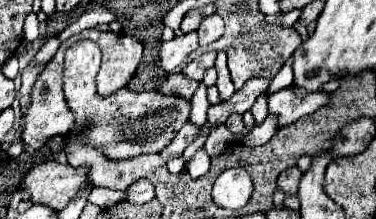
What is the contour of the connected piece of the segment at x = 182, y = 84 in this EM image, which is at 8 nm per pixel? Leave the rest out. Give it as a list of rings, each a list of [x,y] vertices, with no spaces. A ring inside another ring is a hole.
[[[174,73],[174,75],[168,75],[168,79],[162,83],[160,91],[162,93],[174,93],[174,95],[190,99],[196,93],[198,87],[200,87],[200,81],[186,79],[186,75],[182,75],[182,73]]]

